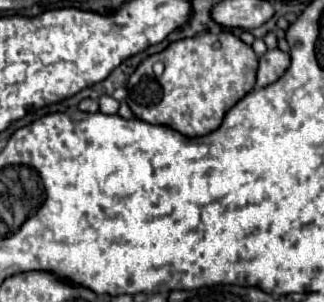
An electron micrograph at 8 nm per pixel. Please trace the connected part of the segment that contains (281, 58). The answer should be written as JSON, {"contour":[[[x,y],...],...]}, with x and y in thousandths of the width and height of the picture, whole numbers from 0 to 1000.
{"contour":[[[833,162],[821,169],[821,182],[802,195],[802,222],[796,222],[796,262],[790,262],[790,288],[821,288],[846,268],[858,268],[877,235],[895,215],[895,182],[864,169],[864,162]]]}

